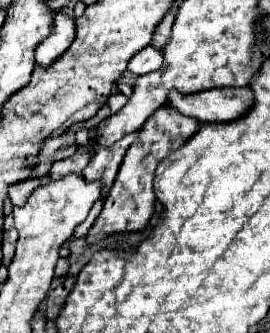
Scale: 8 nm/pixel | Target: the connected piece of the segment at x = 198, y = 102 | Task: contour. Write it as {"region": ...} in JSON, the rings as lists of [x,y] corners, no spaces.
{"region":[[[217,88],[205,90],[191,96],[179,92],[169,94],[169,104],[175,106],[181,114],[193,116],[199,122],[233,122],[243,116],[249,106],[253,106],[253,90],[245,88]]]}

